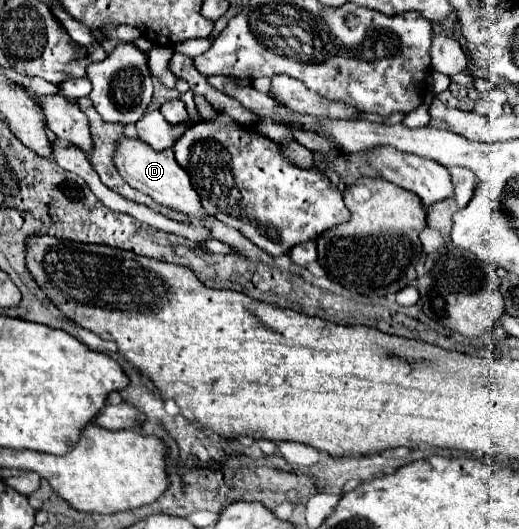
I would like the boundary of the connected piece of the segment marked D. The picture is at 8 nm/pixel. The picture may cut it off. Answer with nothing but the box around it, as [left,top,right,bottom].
[113,137,201,219]

